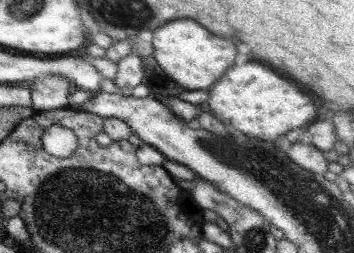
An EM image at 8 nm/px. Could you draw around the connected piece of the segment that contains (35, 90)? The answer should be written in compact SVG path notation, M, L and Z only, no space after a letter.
M46 75L25 86L32 94L30 105L35 113L45 110L68 107L67 95L74 89L65 77L61 75Z

